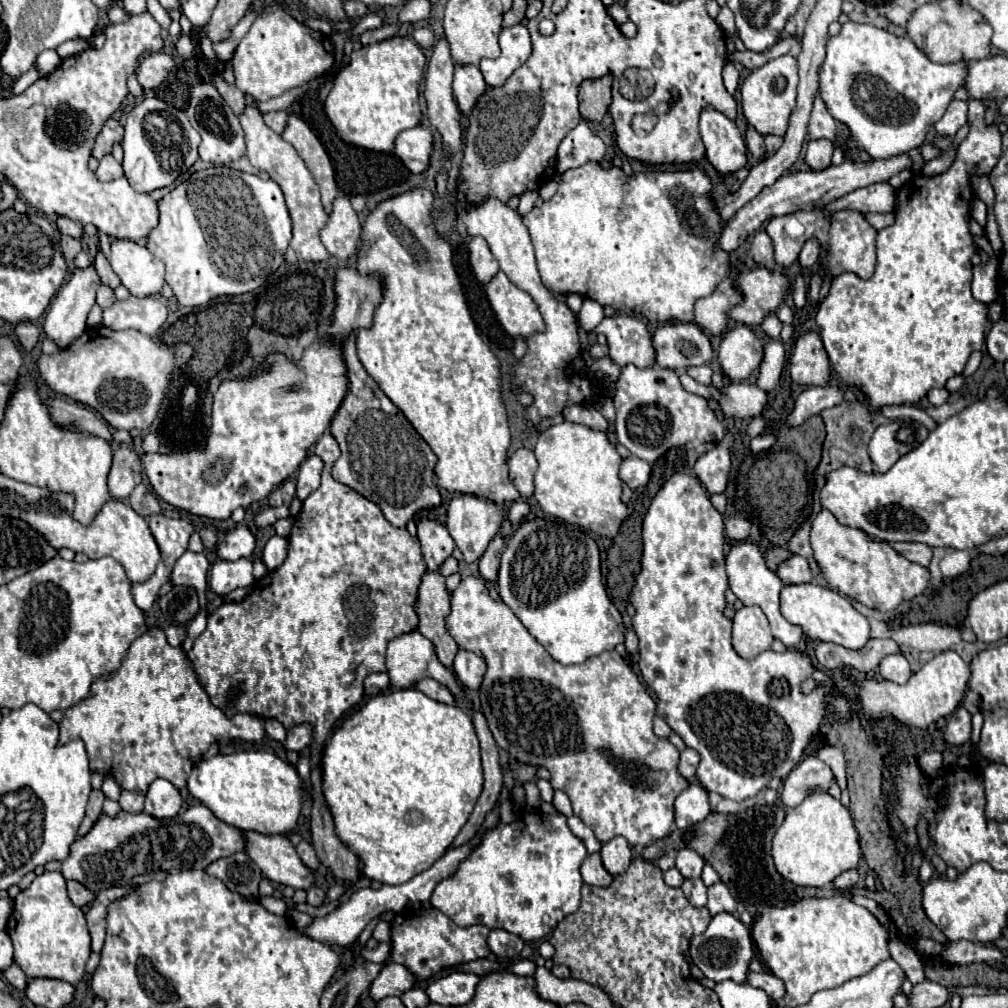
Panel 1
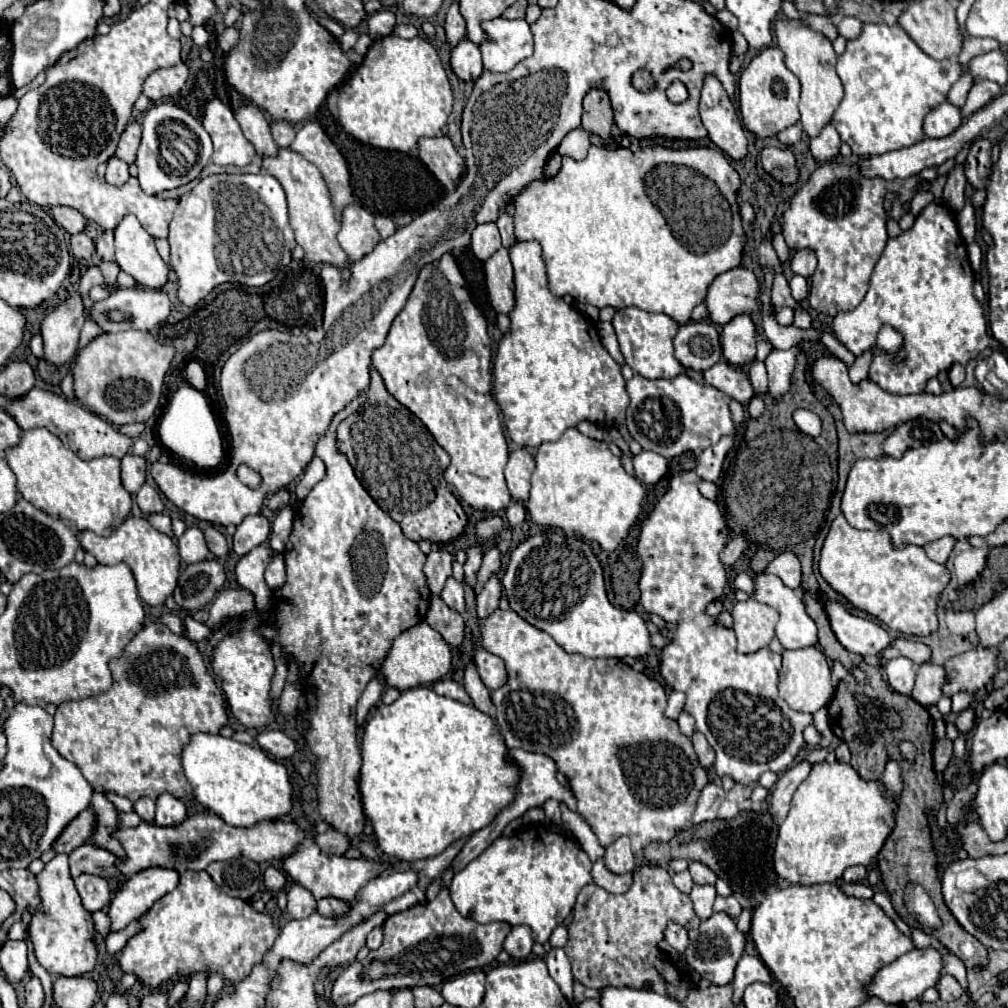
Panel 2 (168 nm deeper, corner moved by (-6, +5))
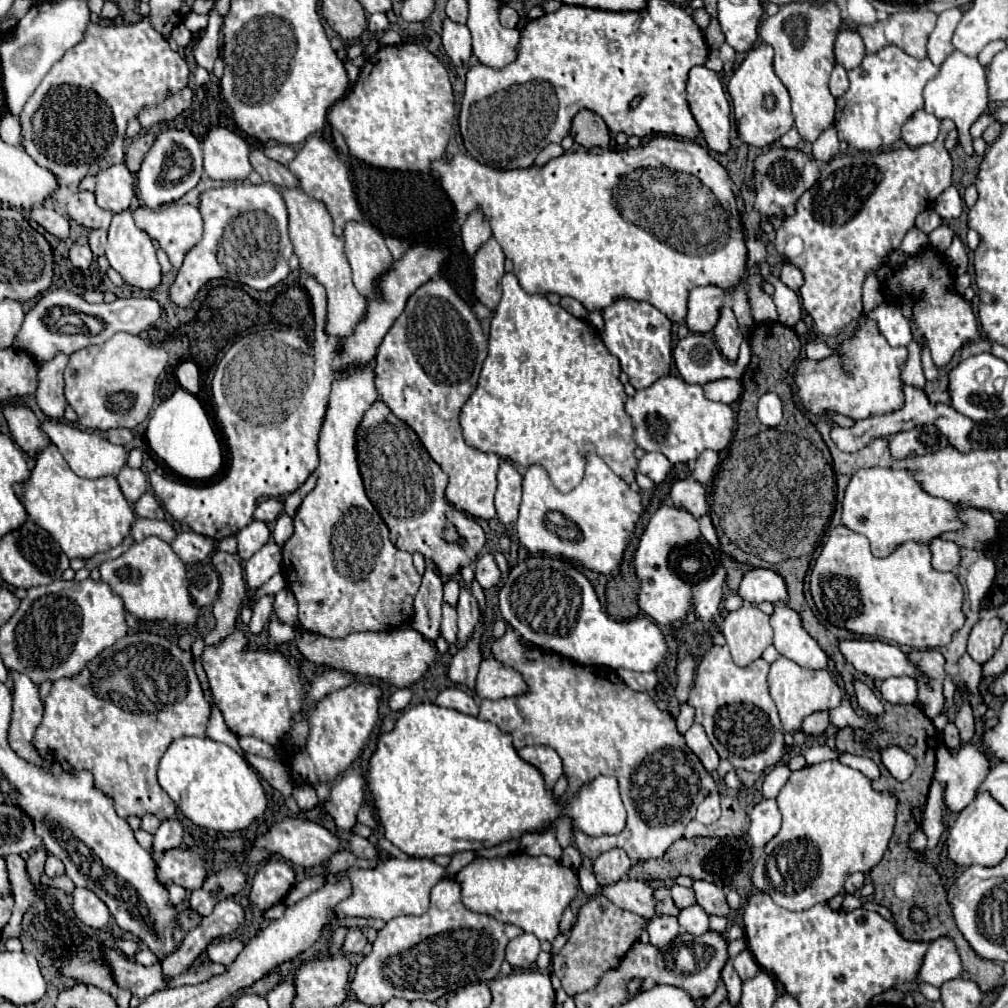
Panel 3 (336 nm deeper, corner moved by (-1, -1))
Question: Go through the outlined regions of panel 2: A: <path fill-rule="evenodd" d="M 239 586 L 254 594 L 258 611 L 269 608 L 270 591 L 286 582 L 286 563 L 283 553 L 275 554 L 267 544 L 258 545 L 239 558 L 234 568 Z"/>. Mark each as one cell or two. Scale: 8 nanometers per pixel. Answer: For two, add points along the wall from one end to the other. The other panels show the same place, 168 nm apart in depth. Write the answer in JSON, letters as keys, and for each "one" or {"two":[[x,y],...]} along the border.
{"A":{"two":[[274,553],[264,570],[264,579],[270,590]]}}

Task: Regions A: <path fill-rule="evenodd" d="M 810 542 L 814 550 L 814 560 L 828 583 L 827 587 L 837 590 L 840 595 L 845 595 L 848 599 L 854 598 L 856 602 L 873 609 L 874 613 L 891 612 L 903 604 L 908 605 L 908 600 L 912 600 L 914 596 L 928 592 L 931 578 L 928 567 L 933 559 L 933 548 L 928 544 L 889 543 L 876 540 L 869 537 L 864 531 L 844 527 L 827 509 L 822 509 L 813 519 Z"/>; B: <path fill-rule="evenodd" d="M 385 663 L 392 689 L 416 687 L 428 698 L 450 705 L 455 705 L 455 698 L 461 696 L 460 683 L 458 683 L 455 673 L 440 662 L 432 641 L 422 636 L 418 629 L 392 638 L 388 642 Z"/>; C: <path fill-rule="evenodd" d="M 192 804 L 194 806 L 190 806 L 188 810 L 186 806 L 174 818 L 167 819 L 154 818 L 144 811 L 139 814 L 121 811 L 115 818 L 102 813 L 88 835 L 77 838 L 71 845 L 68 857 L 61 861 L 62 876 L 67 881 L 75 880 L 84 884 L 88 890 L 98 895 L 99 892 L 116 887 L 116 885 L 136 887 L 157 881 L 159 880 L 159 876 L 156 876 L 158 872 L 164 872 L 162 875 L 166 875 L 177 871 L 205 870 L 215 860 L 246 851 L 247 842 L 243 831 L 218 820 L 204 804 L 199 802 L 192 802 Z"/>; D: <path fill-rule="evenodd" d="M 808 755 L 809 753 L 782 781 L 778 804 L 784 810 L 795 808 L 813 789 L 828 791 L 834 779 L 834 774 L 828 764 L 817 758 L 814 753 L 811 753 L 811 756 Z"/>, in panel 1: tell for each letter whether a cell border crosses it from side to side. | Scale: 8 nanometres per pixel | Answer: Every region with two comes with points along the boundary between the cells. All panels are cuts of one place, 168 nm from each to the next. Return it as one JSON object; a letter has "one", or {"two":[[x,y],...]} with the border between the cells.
{"A":{"two":[[891,543],[901,555],[927,567]]},"B":{"two":[[415,686],[421,679],[426,677],[433,678],[445,685],[455,697]]},"C":"one","D":"one"}

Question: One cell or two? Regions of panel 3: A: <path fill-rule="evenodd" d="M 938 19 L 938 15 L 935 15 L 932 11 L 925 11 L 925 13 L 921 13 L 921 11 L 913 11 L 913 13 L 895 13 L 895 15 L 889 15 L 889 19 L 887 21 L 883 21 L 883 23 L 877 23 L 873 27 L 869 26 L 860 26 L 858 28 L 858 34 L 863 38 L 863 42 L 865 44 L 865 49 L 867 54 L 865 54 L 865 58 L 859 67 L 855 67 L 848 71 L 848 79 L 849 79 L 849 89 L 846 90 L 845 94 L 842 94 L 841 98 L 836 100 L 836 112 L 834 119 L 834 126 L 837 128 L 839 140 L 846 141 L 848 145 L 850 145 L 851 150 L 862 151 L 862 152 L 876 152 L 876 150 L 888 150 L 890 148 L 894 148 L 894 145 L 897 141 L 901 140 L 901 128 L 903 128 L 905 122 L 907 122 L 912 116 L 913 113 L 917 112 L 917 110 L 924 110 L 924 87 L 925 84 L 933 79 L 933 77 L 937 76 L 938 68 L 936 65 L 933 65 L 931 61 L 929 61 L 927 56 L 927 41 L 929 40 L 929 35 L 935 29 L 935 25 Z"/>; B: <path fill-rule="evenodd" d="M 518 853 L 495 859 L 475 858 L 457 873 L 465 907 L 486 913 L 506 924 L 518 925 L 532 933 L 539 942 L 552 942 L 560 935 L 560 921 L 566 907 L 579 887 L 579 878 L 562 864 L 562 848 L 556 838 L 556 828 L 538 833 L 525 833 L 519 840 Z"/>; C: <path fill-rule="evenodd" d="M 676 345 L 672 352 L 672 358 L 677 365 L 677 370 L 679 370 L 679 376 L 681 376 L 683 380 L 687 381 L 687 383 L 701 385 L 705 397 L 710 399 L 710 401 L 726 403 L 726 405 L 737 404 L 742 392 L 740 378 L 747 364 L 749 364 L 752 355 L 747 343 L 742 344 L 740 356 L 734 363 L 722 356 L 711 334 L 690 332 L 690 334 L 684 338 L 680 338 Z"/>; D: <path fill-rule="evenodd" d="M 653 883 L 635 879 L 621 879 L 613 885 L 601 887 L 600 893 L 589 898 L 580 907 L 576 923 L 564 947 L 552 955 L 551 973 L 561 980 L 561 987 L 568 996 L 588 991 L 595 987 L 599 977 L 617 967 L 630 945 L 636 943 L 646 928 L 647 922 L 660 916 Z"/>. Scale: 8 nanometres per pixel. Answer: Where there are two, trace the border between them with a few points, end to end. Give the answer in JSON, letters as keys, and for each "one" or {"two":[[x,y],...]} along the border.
{"A":{"two":[[867,53],[874,53],[880,47],[893,44],[912,56],[926,58]]},"B":{"two":[[520,850],[532,855],[547,854],[561,864]]},"C":{"two":[[739,380],[728,377],[719,378],[710,380],[702,386]]},"D":{"two":[[600,893],[604,894],[616,906],[630,910],[647,921]]}}

